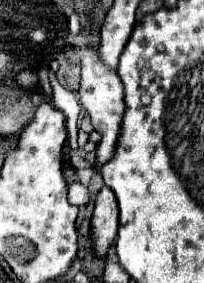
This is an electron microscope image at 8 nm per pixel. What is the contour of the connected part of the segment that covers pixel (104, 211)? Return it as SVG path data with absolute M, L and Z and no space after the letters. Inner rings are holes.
M104 186L96 196L96 208L92 214L92 234L96 236L96 252L106 256L108 246L118 232L118 202L108 186Z

